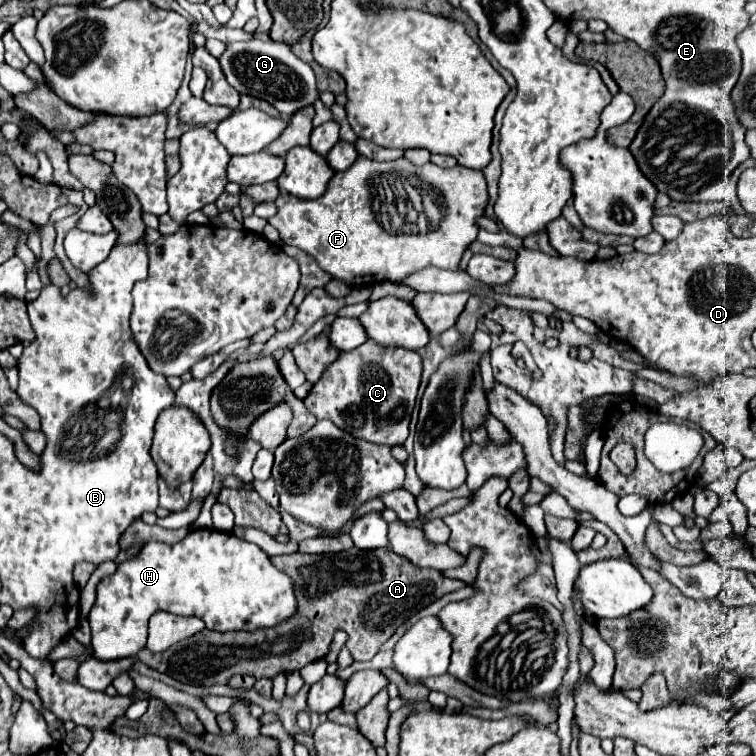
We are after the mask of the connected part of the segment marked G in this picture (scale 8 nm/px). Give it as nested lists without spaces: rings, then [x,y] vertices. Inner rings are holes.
[[[231,42],[227,44],[227,50],[219,58],[223,74],[227,82],[239,92],[247,96],[255,96],[261,100],[267,100],[269,104],[275,104],[275,108],[289,116],[295,110],[313,104],[319,98],[317,86],[315,86],[315,74],[309,64],[299,60],[291,48],[283,42]]]

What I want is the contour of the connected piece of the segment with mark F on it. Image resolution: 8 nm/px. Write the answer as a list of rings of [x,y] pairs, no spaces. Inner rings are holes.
[[[359,156],[349,170],[333,174],[325,194],[317,200],[301,200],[281,192],[275,200],[277,214],[269,222],[277,228],[285,244],[297,246],[311,254],[317,264],[335,280],[341,280],[351,287],[363,287],[363,284],[371,287],[372,283],[385,280],[401,282],[403,278],[415,274],[415,270],[429,266],[441,270],[461,270],[461,256],[465,248],[475,242],[479,232],[475,218],[483,214],[487,200],[489,194],[481,170],[471,170],[465,166],[447,170],[435,166],[433,162],[417,168],[405,158],[393,162],[375,162]],[[391,172],[417,176],[419,182],[427,182],[427,186],[435,186],[435,190],[443,194],[447,202],[447,214],[443,216],[443,222],[431,230],[431,234],[415,234],[415,238],[407,238],[407,234],[397,234],[389,222],[383,222],[381,214],[385,212],[383,208],[387,202],[379,180]]]

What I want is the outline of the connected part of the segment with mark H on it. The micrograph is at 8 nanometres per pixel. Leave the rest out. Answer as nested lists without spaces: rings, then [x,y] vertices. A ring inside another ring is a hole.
[[[201,528],[201,530],[191,530],[181,542],[177,544],[163,544],[163,542],[149,542],[145,544],[139,554],[123,564],[117,566],[117,572],[109,578],[103,578],[97,586],[97,600],[89,612],[89,624],[91,624],[91,648],[93,648],[93,654],[95,658],[99,660],[121,660],[121,658],[129,658],[129,656],[137,656],[137,652],[144,648],[148,636],[148,622],[153,612],[157,610],[164,610],[171,614],[180,616],[197,616],[201,618],[209,630],[217,630],[217,632],[229,632],[229,630],[255,630],[255,628],[269,628],[269,626],[275,626],[283,620],[287,620],[289,616],[295,614],[297,610],[297,600],[295,600],[295,594],[293,594],[293,584],[291,584],[291,578],[283,572],[279,572],[271,562],[269,562],[269,556],[253,542],[247,542],[243,538],[237,538],[233,536],[231,532],[219,532],[219,530],[209,530],[209,528]]]

